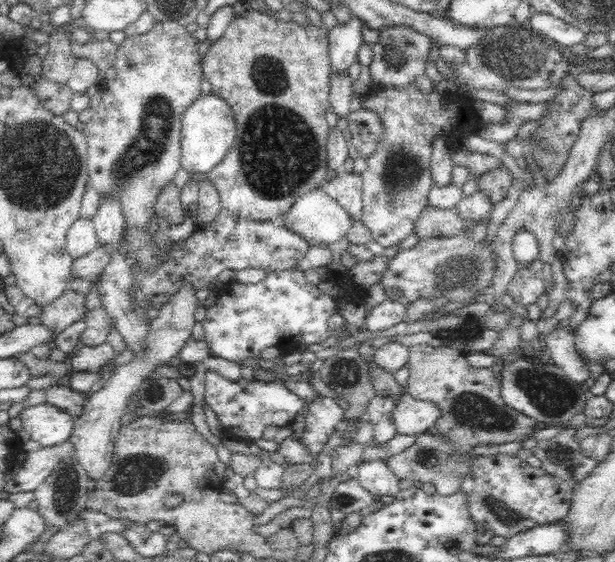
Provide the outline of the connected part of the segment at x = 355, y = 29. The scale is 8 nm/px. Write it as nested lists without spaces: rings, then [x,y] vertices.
[[[352,16],[347,24],[338,24],[328,31],[330,78],[348,74],[351,65],[355,64],[358,48],[364,43],[361,36],[363,27],[366,27],[364,22]]]

